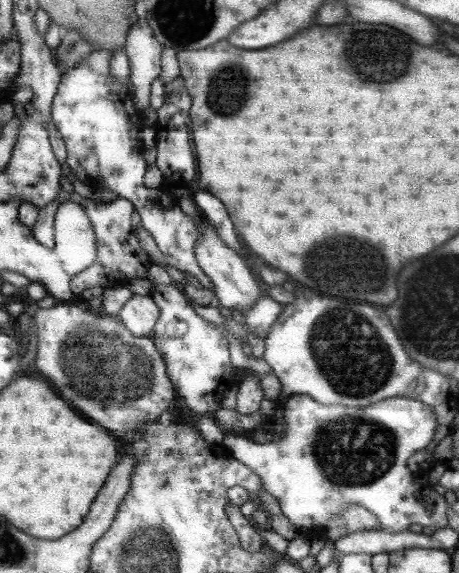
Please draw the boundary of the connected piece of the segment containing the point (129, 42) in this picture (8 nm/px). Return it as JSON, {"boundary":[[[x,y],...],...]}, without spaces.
{"boundary":[[[141,18],[132,23],[123,44],[129,66],[129,84],[133,86],[135,107],[148,108],[150,84],[161,71],[161,50],[147,20]]]}

